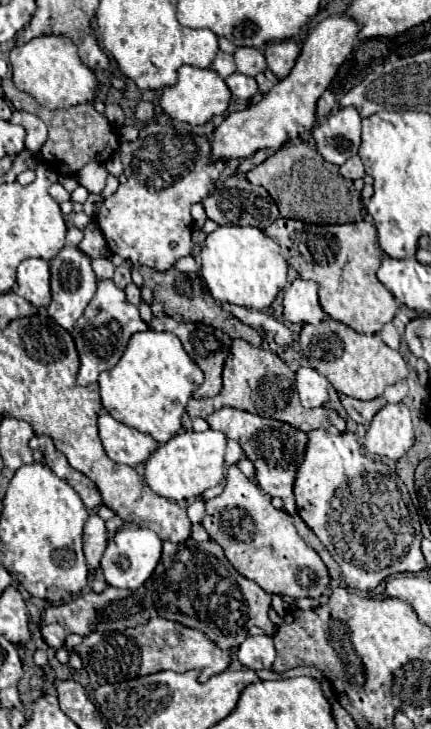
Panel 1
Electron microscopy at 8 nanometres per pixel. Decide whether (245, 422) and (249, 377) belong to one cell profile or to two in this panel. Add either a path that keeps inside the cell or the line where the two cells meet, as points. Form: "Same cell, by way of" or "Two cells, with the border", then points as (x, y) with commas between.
Two cells, with the border (207, 420), (211, 413), (215, 413), (219, 409), (234, 407), (235, 409), (248, 411), (261, 417), (290, 423), (295, 429), (300, 429)

